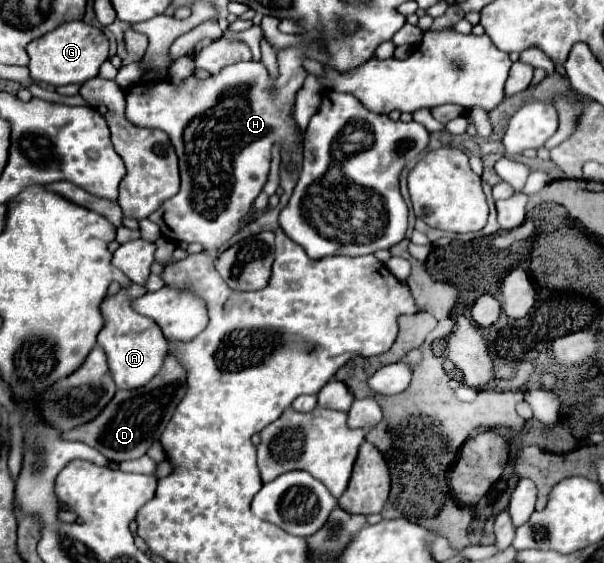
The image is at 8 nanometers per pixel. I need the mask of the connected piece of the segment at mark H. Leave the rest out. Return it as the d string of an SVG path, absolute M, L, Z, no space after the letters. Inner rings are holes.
M284 48L276 55L278 77L273 82L265 66L251 60L231 64L219 74L205 80L189 76L181 86L173 86L167 80L139 80L127 90L127 118L133 124L167 132L175 154L179 156L181 190L153 214L153 222L159 226L167 226L177 240L199 242L204 250L221 248L221 244L225 244L239 230L241 218L249 212L253 200L263 190L270 172L273 144L279 142L281 150L293 150L297 146L297 126L289 122L287 116L305 80L305 70L301 66L305 54L299 48Z

